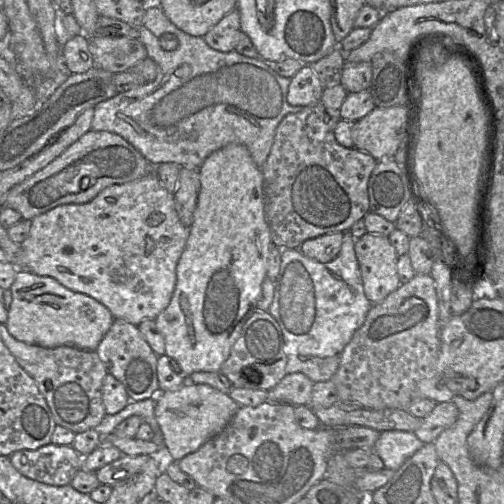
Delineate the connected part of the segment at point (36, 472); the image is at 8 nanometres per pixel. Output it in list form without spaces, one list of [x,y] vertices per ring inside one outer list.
[[[52,443],[36,450],[18,450],[8,457],[23,476],[53,486],[69,485],[83,458],[72,446]]]

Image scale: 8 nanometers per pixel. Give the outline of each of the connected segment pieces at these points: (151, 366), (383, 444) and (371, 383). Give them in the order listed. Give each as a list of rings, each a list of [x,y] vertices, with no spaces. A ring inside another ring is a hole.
[[[114,319],[95,352],[107,368],[126,389],[130,401],[154,398],[159,392],[157,378],[158,356],[142,336],[138,326],[121,319]]]
[[[387,430],[380,432],[372,450],[383,461],[384,468],[397,471],[424,444],[414,432]]]
[[[415,274],[415,276],[408,283],[400,284],[399,287],[395,291],[391,292],[383,301],[372,305],[371,309],[369,310],[366,316],[366,319],[363,325],[355,331],[349,343],[345,346],[341,355],[339,367],[337,371],[334,373],[334,375],[332,376],[332,378],[330,379],[335,384],[335,387],[337,390],[338,403],[336,404],[341,405],[341,407],[360,407],[360,408],[371,409],[371,410],[383,410],[383,409],[388,409],[388,408],[407,409],[407,407],[413,400],[424,399],[424,398],[418,398],[418,383],[424,378],[426,378],[429,375],[429,373],[435,369],[437,360],[438,360],[439,349],[440,349],[440,328],[439,328],[438,302],[437,302],[437,296],[436,296],[435,281],[431,277],[430,274]]]

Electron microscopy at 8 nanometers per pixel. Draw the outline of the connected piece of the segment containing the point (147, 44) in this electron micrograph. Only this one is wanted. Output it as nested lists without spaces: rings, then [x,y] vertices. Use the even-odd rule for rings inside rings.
[[[148,3],[139,28],[138,40],[144,45],[147,57],[152,59],[158,73],[155,79],[136,88],[121,92],[93,107],[91,130],[115,133],[137,149],[153,166],[174,163],[180,167],[199,169],[205,159],[214,151],[229,144],[242,144],[249,150],[255,164],[261,168],[271,150],[275,132],[280,121],[289,113],[303,110],[303,106],[293,106],[287,101],[290,78],[277,74],[266,62],[258,58],[244,56],[235,50],[221,52],[212,49],[203,37],[191,36],[177,28],[156,3]],[[172,33],[178,39],[175,50],[165,51],[160,47],[158,37]],[[182,64],[191,67],[187,77],[175,74]]]

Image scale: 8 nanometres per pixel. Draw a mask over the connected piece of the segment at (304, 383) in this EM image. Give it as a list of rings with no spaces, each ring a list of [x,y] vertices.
[[[303,373],[286,374],[275,387],[267,391],[267,401],[308,406],[313,384]]]

